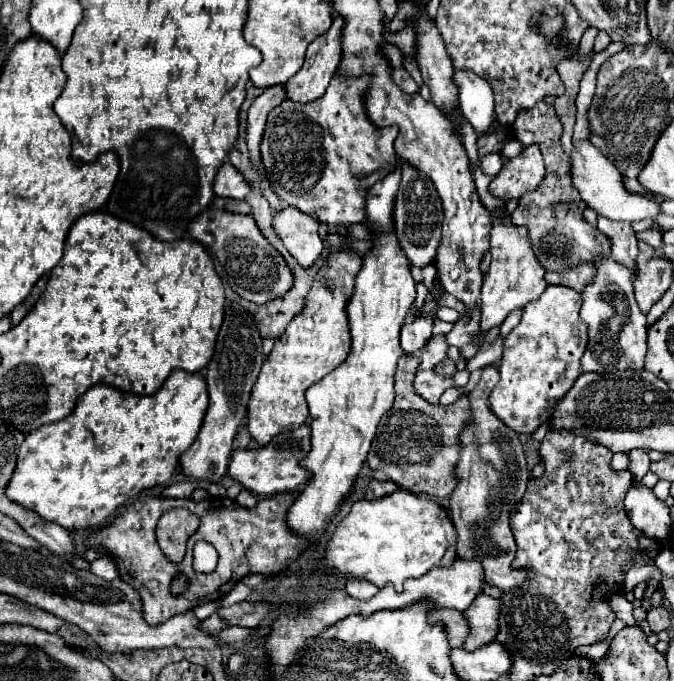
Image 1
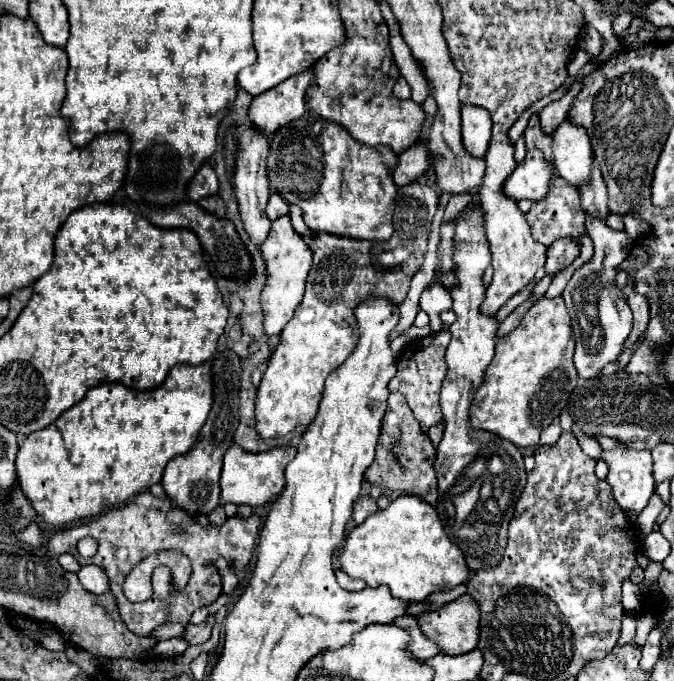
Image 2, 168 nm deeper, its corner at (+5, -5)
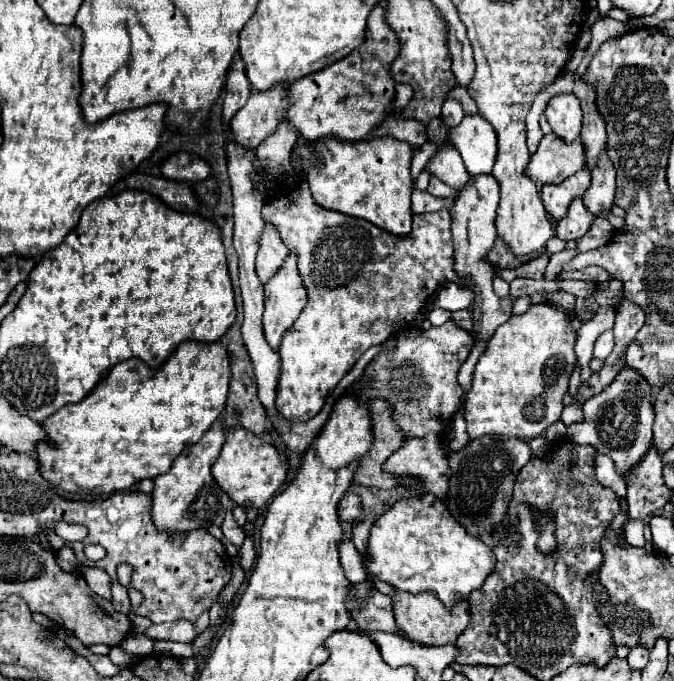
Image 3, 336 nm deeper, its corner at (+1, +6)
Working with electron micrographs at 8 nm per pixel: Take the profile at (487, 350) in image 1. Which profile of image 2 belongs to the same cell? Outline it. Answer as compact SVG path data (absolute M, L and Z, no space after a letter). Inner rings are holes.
M523 302L521 306L517 306L517 308L499 324L499 328L497 328L497 340L499 340L499 338L505 338L505 336L521 322L521 318L523 318L523 314L527 312L529 306L533 306L533 302Z

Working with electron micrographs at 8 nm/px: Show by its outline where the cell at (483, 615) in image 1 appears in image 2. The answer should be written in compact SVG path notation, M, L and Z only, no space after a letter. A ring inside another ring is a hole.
M463 594L433 612L419 614L417 620L421 620L425 636L433 636L441 644L441 652L455 656L477 648L479 616L479 604L469 594Z

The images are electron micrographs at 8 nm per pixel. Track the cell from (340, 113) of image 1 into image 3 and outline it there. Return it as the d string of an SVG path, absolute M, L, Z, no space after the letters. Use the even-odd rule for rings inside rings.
M377 137L371 141L321 139L315 143L295 145L295 153L303 155L303 175L309 177L313 199L325 209L355 215L397 235L411 233L411 159L413 147L395 137Z

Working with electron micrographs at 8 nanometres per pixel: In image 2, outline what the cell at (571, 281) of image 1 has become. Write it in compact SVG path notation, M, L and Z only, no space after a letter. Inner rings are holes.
M557 240L557 244L551 244L547 250L545 272L549 276L557 276L565 268L569 268L577 256L579 256L579 244L573 244L571 240Z

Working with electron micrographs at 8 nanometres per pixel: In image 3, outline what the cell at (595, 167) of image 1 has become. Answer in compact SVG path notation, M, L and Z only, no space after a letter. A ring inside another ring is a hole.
M559 93L549 99L545 109L547 121L555 135L565 141L573 141L581 133L581 103L573 93Z

